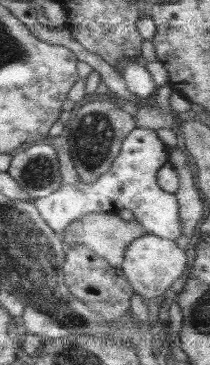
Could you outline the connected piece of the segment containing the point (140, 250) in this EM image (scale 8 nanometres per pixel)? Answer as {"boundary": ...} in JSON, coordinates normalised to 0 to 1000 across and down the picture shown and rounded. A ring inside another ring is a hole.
{"boundary":[[[686,641],[686,647],[619,663],[600,690],[590,690],[576,734],[614,781],[643,805],[676,814],[676,822],[762,819],[800,792],[819,789],[819,778],[867,756],[867,745],[886,734],[886,715],[881,685],[862,682],[829,658]]]}

